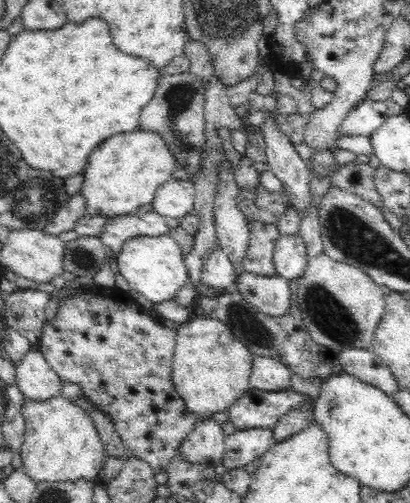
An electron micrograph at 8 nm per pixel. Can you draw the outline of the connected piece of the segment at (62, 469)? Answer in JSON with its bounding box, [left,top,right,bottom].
[19,393,107,483]

